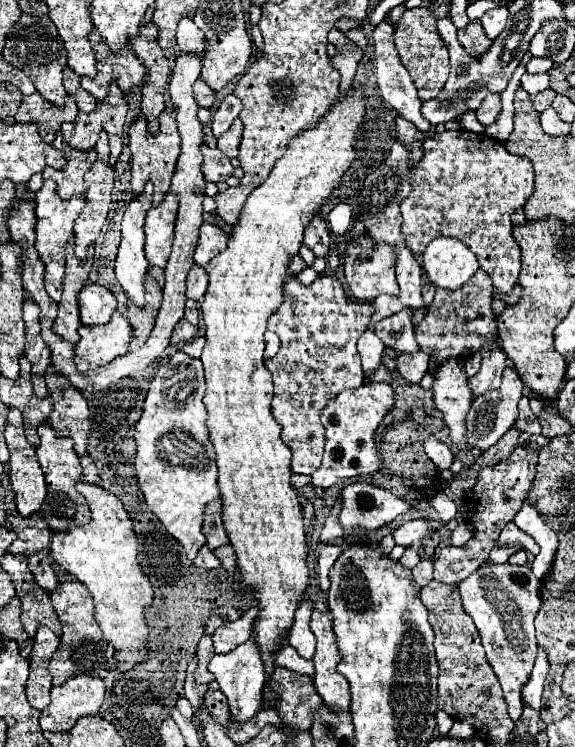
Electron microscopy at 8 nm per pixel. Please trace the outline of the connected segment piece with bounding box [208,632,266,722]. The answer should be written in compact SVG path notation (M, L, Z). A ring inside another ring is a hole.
M250 632L250 638L244 644L238 644L234 650L226 654L214 654L214 658L208 664L208 670L214 674L216 682L220 684L220 690L228 696L232 718L242 722L252 718L262 708L262 686L266 682L264 662L260 656L260 648L256 644L256 634Z

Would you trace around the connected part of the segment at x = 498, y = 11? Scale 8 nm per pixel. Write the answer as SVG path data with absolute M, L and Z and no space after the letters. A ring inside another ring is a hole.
M500 6L500 8L494 8L494 10L488 10L484 16L482 16L482 26L484 26L484 32L490 40L494 40L502 28L506 26L506 20L508 20L508 8L506 6Z

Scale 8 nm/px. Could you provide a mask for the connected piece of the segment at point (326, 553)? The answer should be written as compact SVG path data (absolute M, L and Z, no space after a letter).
M328 544L322 548L320 552L320 558L318 558L318 580L320 580L320 588L326 592L330 588L330 578L328 578L328 572L330 568L334 566L334 562L338 560L338 556L344 552L342 546L336 546L336 544Z

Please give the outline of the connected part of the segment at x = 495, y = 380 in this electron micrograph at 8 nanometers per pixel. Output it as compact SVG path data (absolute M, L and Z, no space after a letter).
M484 340L480 354L482 354L482 368L474 378L470 378L474 396L498 388L502 380L502 372L506 368L506 354L502 352L496 340Z

